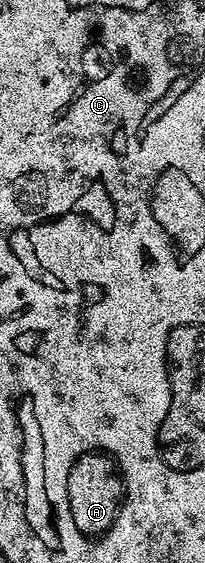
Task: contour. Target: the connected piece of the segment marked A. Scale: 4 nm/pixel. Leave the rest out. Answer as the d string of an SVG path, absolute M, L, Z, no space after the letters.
M105 448L78 450L78 454L70 458L70 466L66 466L66 486L62 486L62 490L66 490L66 514L70 514L70 522L74 522L74 530L78 530L78 538L82 538L86 546L106 542L106 538L114 534L126 502L130 502L130 482L126 482L122 458L118 458L114 450Z

